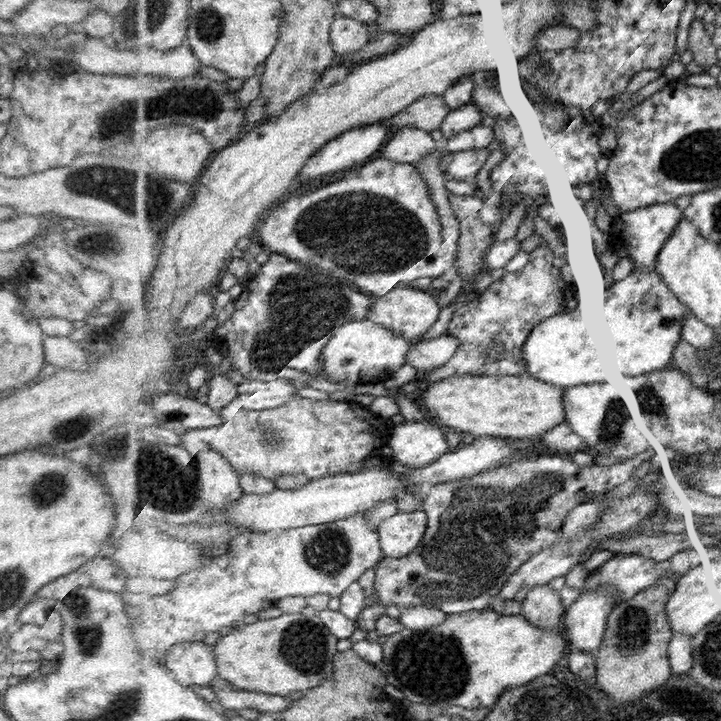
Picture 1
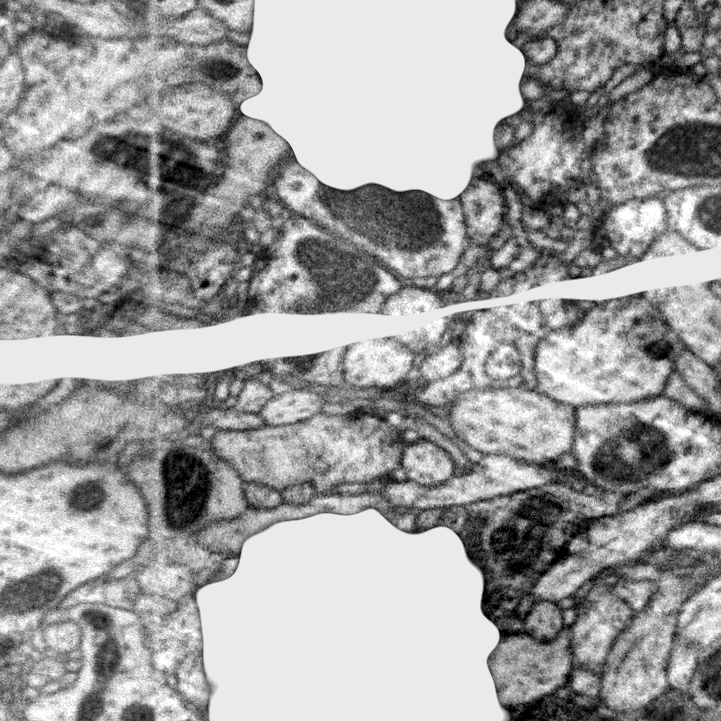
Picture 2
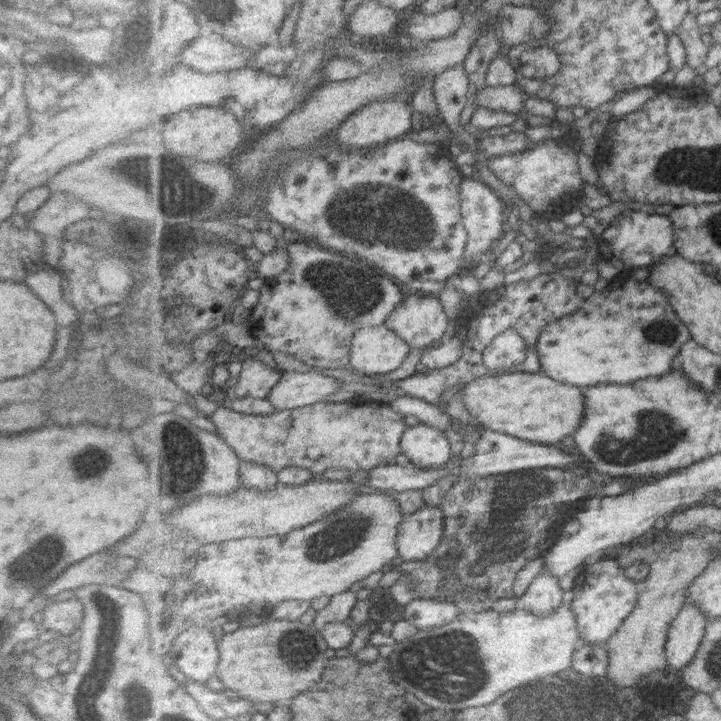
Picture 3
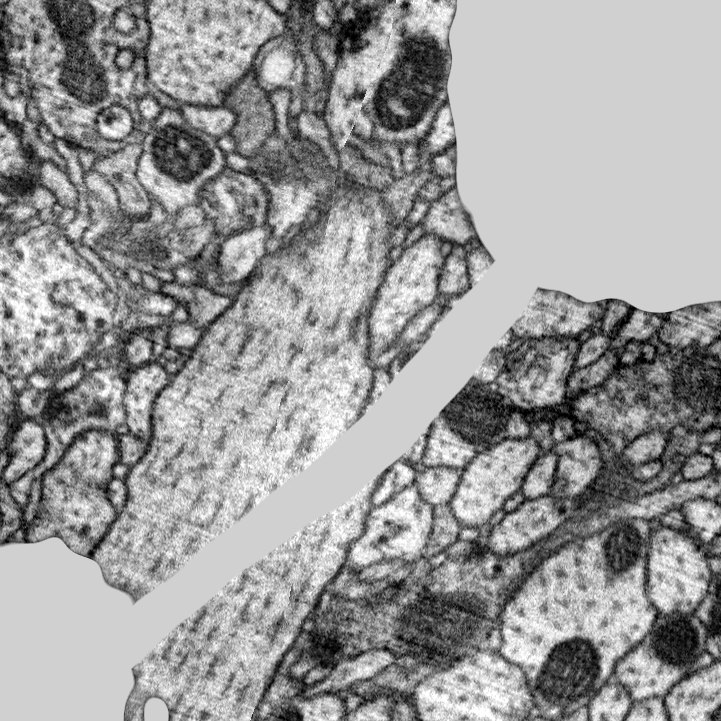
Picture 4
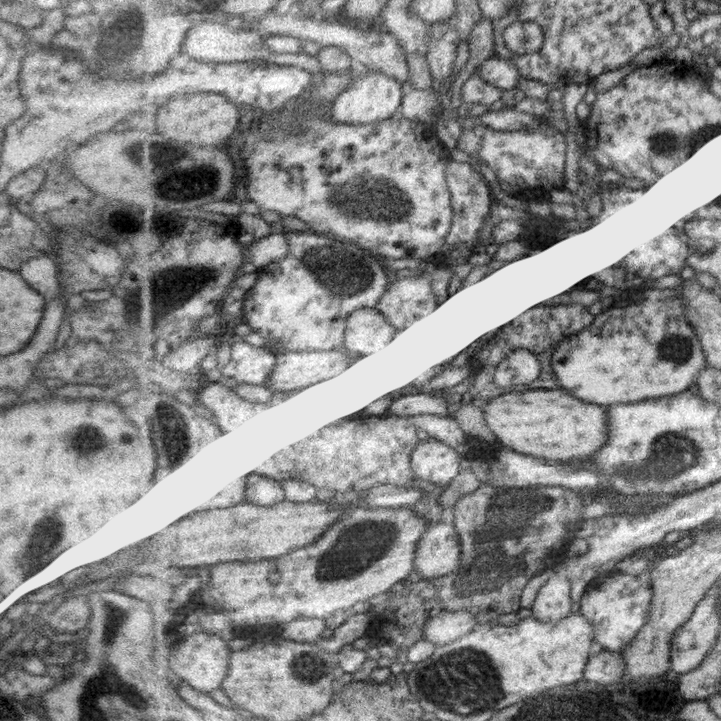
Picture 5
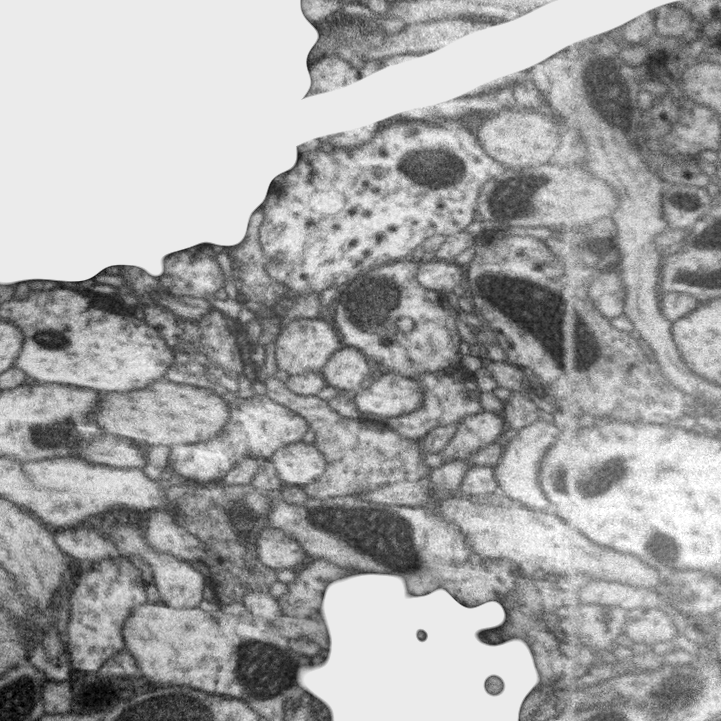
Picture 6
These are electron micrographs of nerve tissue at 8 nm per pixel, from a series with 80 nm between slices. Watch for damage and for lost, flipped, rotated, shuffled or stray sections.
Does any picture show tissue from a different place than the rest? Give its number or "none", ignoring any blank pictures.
4

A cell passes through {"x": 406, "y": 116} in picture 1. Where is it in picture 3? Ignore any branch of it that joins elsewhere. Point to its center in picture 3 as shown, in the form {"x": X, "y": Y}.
{"x": 452, "y": 87}

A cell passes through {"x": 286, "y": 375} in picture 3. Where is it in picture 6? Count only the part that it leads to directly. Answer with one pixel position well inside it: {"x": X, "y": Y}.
{"x": 389, "y": 396}

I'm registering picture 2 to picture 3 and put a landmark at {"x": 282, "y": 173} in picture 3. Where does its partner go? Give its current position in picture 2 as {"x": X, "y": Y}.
{"x": 280, "y": 149}

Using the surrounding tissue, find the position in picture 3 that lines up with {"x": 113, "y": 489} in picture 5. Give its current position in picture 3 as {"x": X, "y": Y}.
{"x": 123, "y": 505}

